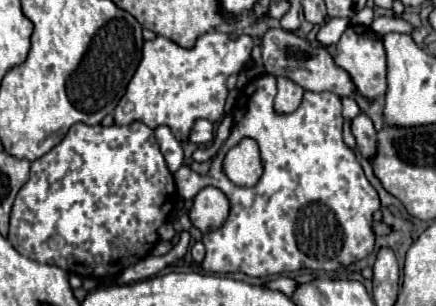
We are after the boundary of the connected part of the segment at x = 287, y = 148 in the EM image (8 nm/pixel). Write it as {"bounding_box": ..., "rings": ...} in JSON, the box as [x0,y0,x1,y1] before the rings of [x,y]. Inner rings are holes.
{"bounding_box":[201,74,379,276],"rings":[[[264,74],[255,78],[237,100],[233,112],[233,128],[231,136],[221,146],[219,154],[211,162],[211,170],[207,180],[211,186],[219,188],[229,200],[229,216],[221,228],[209,230],[203,236],[203,244],[207,254],[201,262],[201,268],[207,272],[243,272],[247,276],[273,276],[283,272],[295,272],[299,268],[325,270],[325,248],[327,248],[327,272],[339,270],[343,266],[353,264],[355,260],[365,258],[373,252],[375,234],[371,228],[373,212],[379,210],[379,196],[375,188],[367,182],[363,168],[355,156],[355,152],[341,138],[343,116],[341,116],[341,98],[333,92],[305,92],[299,110],[289,114],[273,112],[273,98],[277,94],[276,78]],[[243,138],[253,138],[259,146],[263,174],[259,182],[251,188],[243,188],[233,184],[223,172],[223,158],[229,148],[237,146]]]}

